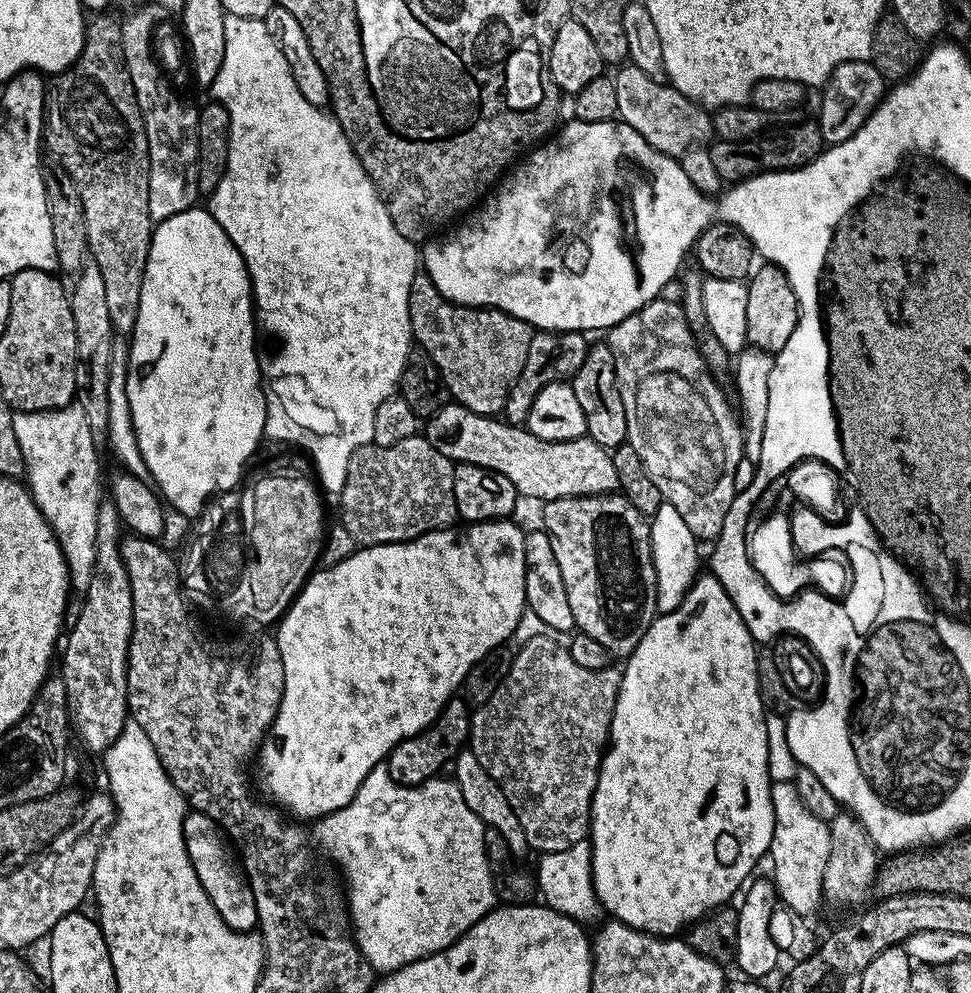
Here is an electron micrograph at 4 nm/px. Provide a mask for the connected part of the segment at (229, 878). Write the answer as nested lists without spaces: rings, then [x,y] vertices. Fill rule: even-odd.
[[[195,810],[184,817],[184,841],[186,850],[206,894],[218,910],[222,922],[236,932],[251,932],[257,927],[256,903],[248,877],[244,875],[241,861],[233,845],[226,842],[225,833],[216,821]]]

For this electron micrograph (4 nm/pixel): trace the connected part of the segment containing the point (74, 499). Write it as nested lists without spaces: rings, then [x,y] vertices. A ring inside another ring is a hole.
[[[78,402],[67,404],[64,408],[56,408],[52,412],[13,412],[12,425],[14,426],[14,438],[18,438],[20,453],[24,459],[24,471],[26,473],[26,484],[30,489],[36,505],[42,510],[46,522],[52,527],[52,533],[56,536],[56,541],[60,543],[62,554],[66,558],[68,566],[68,583],[71,591],[76,594],[82,594],[90,586],[90,578],[94,578],[94,554],[96,553],[96,535],[98,534],[98,506],[102,499],[100,493],[100,456],[98,445],[94,438],[90,438],[90,425],[86,422],[86,414],[82,411],[82,406]]]

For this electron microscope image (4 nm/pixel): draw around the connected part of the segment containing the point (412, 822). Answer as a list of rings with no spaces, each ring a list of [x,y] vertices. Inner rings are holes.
[[[387,763],[376,764],[354,798],[329,816],[320,817],[315,825],[321,846],[348,879],[346,903],[356,944],[368,965],[380,974],[449,948],[474,922],[492,911],[498,900],[492,865],[486,858],[486,825],[466,806],[455,782],[440,779],[415,786],[399,784],[390,778]]]

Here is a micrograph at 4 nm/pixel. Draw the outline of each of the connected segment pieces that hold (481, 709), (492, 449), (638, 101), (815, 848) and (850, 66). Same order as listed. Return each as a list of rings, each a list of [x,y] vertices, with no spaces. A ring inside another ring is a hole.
[[[552,634],[530,638],[530,642],[519,645],[515,649],[510,670],[506,674],[506,678],[502,678],[498,690],[494,690],[494,694],[490,694],[490,698],[485,704],[479,705],[472,712],[472,731],[470,733],[470,750],[474,754],[478,754],[478,762],[482,762],[482,766],[486,766],[486,774],[490,774],[490,778],[494,778],[494,782],[498,782],[498,786],[502,790],[502,794],[506,794],[510,806],[514,806],[514,814],[518,814],[518,818],[522,822],[522,830],[528,839],[529,849],[537,848],[537,853],[540,854],[554,850],[566,850],[570,846],[574,846],[574,842],[582,842],[589,835],[592,819],[592,795],[598,782],[600,761],[604,759],[606,745],[610,740],[612,715],[622,675],[621,669],[615,668],[615,666],[598,670],[578,666],[567,647],[563,643],[559,644],[555,639],[559,640]]]
[[[449,402],[433,416],[427,417],[422,434],[448,460],[456,464],[486,466],[506,474],[521,497],[547,502],[567,496],[606,496],[619,489],[618,470],[614,470],[612,453],[598,446],[587,435],[577,440],[550,442],[530,434],[527,427],[509,424],[496,416],[483,416],[466,406]]]
[[[631,62],[625,63],[617,72],[620,73],[614,76],[618,90],[616,115],[623,123],[638,130],[638,134],[642,134],[656,152],[679,158],[713,139],[711,115],[694,101],[686,99],[677,88],[667,82],[659,84],[654,82],[654,78],[646,78],[646,74]]]
[[[793,781],[773,783],[772,805],[774,834],[770,849],[770,876],[776,885],[776,895],[783,903],[785,900],[789,904],[785,905],[797,917],[808,916],[822,904],[822,878],[826,870],[826,858],[830,858],[830,824],[807,809]]]
[[[855,60],[842,62],[828,75],[827,84],[823,85],[820,96],[820,133],[825,145],[831,146],[846,142],[868,121],[868,115],[876,111],[880,101],[884,99],[886,81],[882,74],[872,65],[871,60]]]

